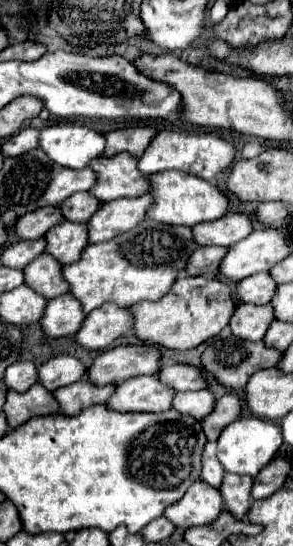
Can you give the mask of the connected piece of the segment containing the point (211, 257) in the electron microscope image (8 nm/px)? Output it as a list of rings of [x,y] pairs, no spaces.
[[[199,246],[187,260],[185,274],[189,276],[207,276],[215,278],[217,276],[217,266],[221,258],[225,256],[227,248],[221,246]]]

